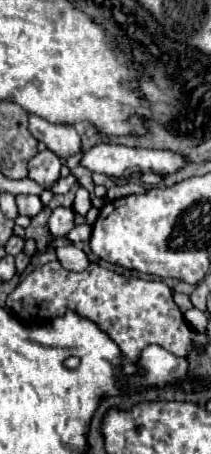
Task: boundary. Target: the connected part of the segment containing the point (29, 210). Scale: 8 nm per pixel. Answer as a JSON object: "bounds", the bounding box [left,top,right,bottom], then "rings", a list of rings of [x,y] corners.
{"bounds":[16,196,42,218],"rings":[[[16,196],[16,204],[18,204],[18,212],[30,218],[34,218],[42,210],[40,196]]]}

